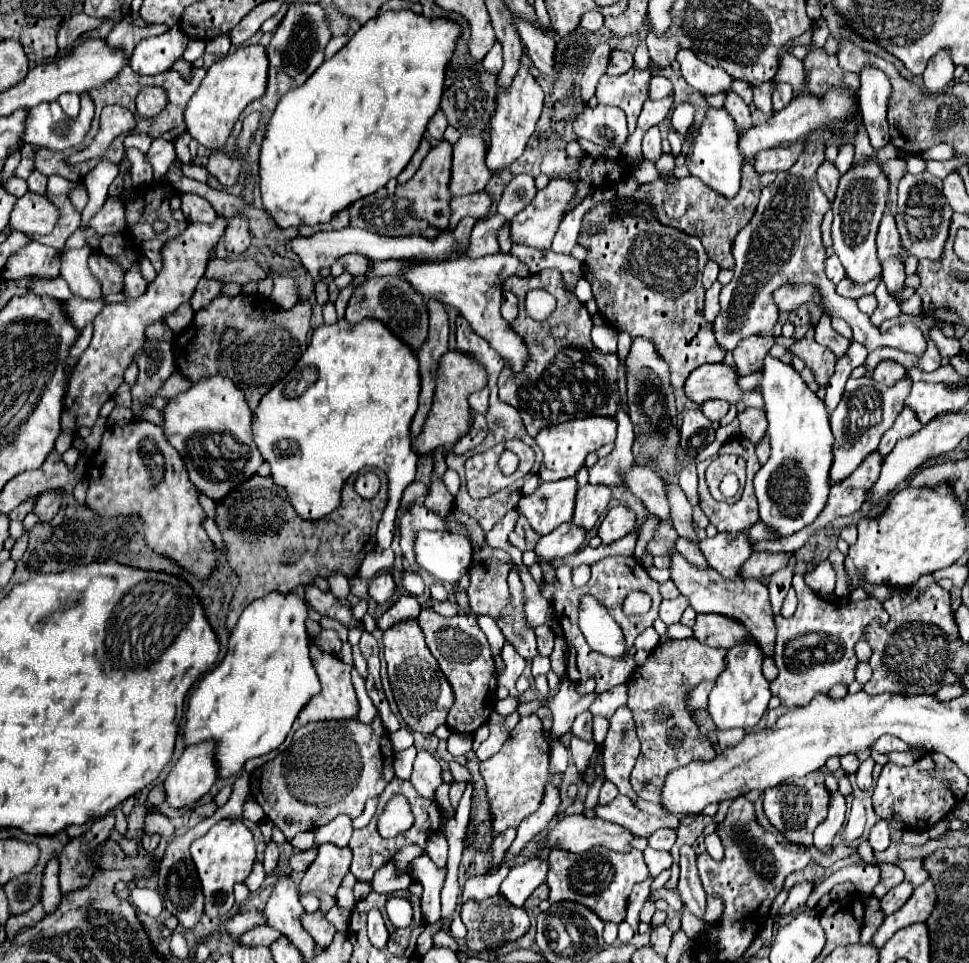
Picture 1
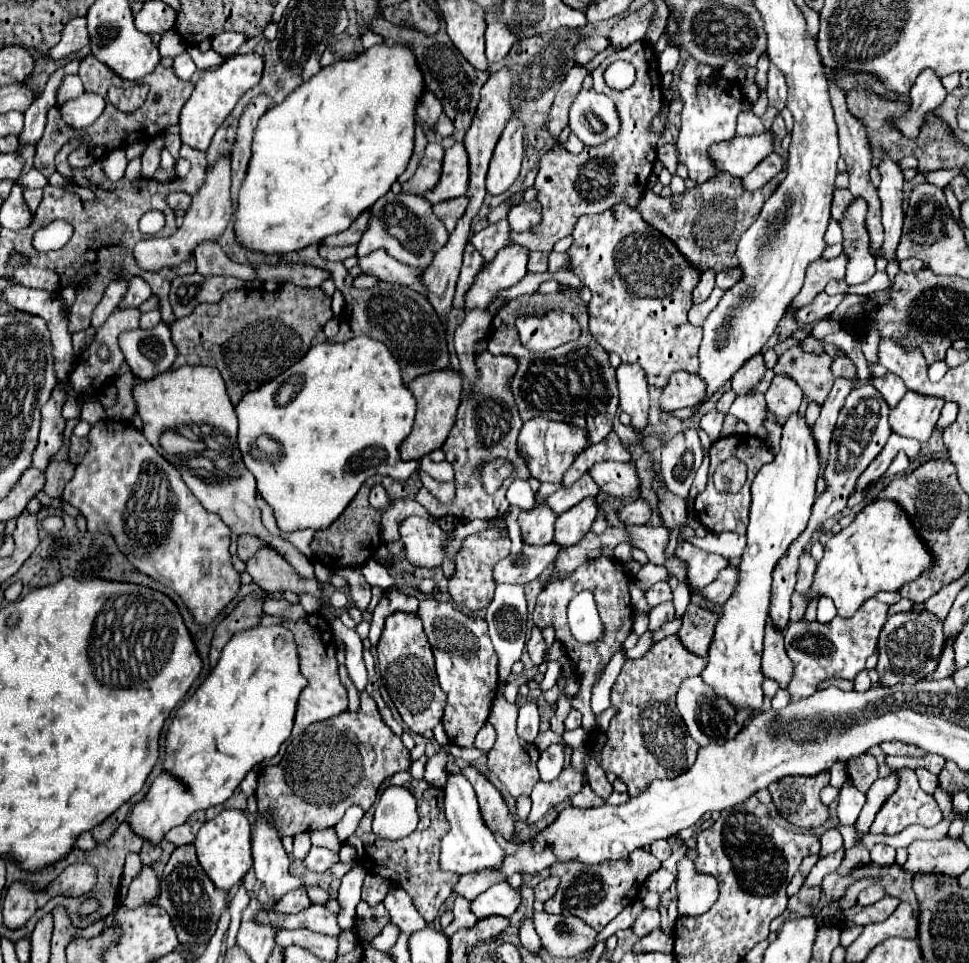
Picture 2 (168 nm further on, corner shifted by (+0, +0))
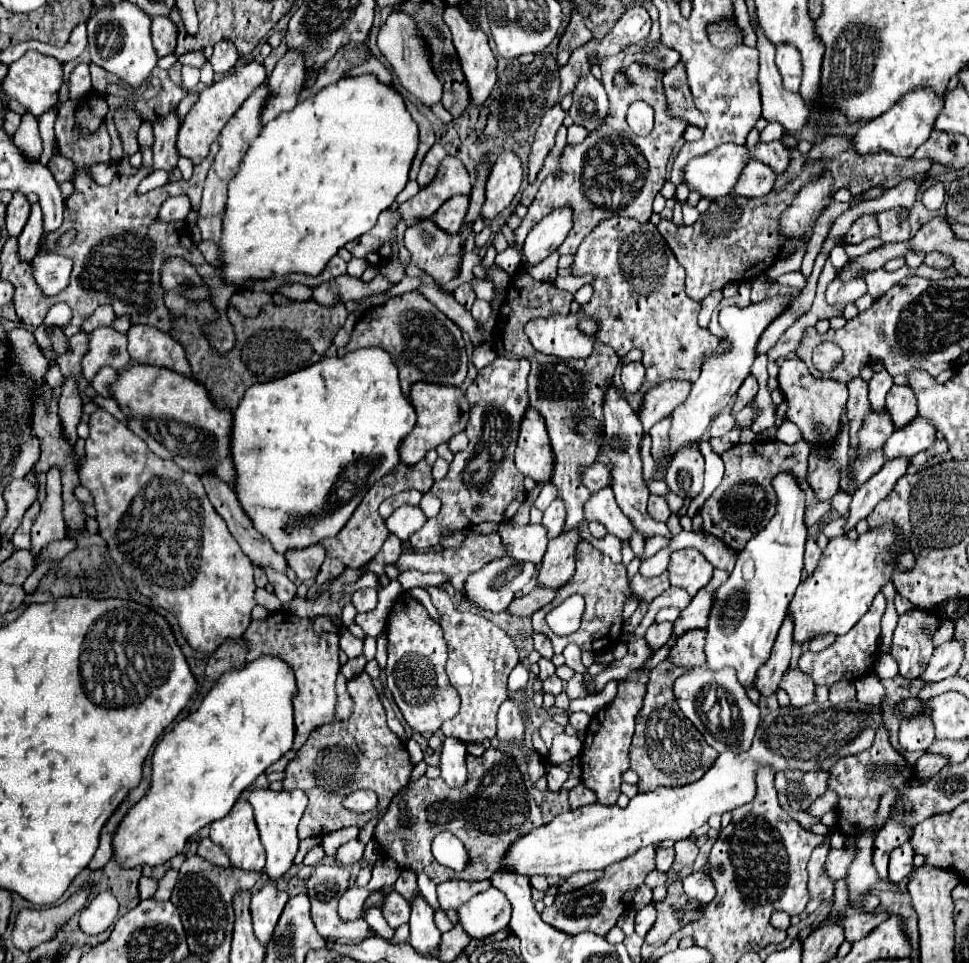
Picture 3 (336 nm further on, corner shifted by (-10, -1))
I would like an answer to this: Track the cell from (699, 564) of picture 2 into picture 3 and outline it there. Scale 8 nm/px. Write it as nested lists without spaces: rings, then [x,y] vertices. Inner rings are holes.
[[[693,547],[673,551],[667,569],[671,585],[685,589],[691,597],[711,581],[715,571],[715,567],[705,559],[705,555]]]

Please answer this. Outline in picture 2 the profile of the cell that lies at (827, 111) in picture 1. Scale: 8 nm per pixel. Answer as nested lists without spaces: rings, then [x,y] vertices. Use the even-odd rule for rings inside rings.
[[[767,130],[765,134],[757,134],[757,136],[735,136],[729,142],[717,142],[709,148],[709,160],[713,162],[715,170],[719,172],[727,172],[733,178],[743,178],[747,176],[765,156],[769,156],[773,152],[773,136],[771,130]]]

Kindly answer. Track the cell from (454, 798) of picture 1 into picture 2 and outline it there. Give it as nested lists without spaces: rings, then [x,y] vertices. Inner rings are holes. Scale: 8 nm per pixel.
[[[433,598],[421,600],[417,614],[423,620],[425,634],[429,638],[431,648],[433,648],[433,654],[435,654],[435,664],[437,664],[435,670],[437,670],[439,684],[441,684],[443,692],[447,694],[447,706],[445,706],[445,714],[443,714],[441,724],[443,724],[443,728],[445,728],[445,732],[447,732],[447,736],[453,744],[457,744],[461,748],[473,748],[475,736],[481,730],[481,726],[487,722],[491,702],[497,696],[497,680],[499,680],[499,676],[497,676],[497,654],[495,654],[493,644],[489,640],[487,624],[477,614],[465,614],[455,604],[437,602]]]

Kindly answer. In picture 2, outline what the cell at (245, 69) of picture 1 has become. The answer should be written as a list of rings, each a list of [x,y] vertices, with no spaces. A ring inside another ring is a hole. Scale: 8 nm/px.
[[[255,52],[231,56],[221,66],[217,66],[215,70],[207,70],[197,80],[191,98],[185,102],[185,108],[181,110],[181,116],[179,116],[181,142],[195,148],[195,150],[205,152],[211,144],[215,130],[231,114],[231,110],[237,104],[237,100],[241,98],[241,94],[247,92],[249,88],[253,88],[261,80],[261,72],[263,72],[263,58]]]

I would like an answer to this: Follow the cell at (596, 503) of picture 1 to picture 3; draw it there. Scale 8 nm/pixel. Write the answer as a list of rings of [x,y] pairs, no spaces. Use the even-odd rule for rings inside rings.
[[[579,527],[551,539],[537,581],[547,587],[559,587],[563,581],[567,583],[575,573],[575,549],[581,541],[583,537],[579,533]]]

